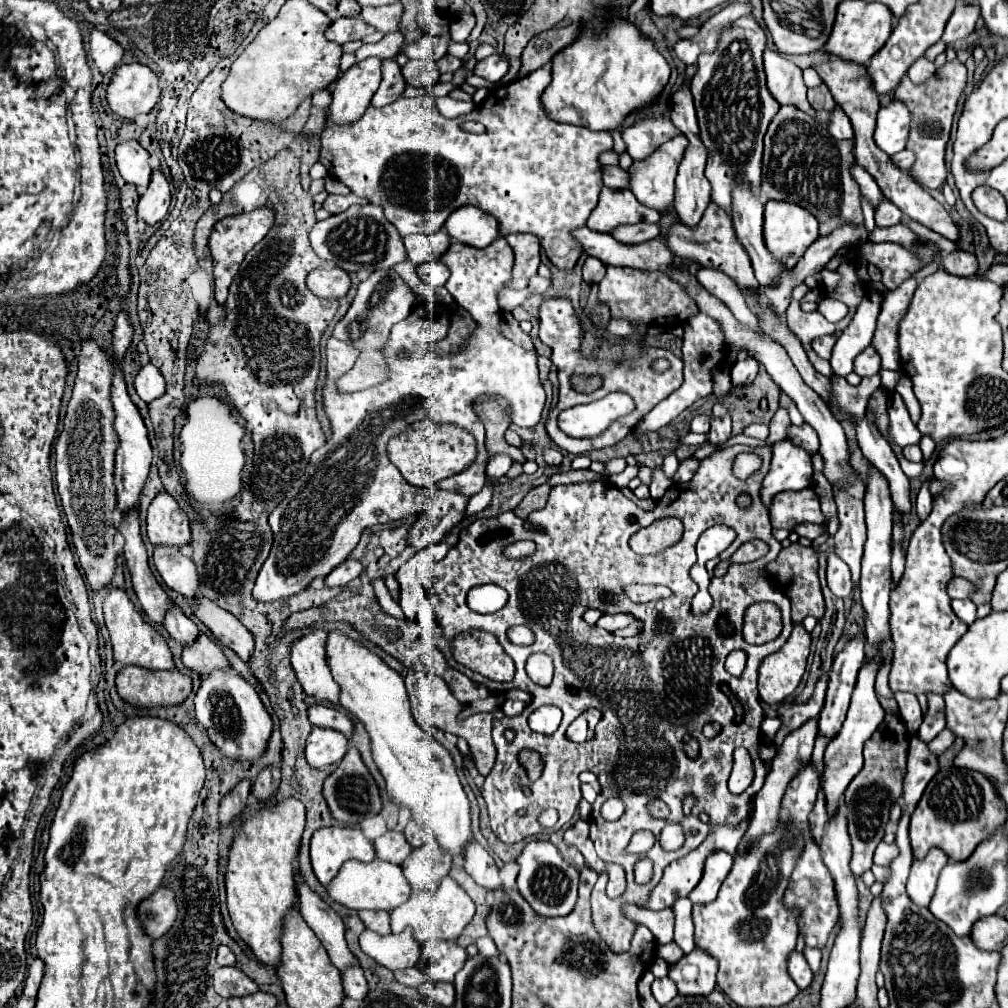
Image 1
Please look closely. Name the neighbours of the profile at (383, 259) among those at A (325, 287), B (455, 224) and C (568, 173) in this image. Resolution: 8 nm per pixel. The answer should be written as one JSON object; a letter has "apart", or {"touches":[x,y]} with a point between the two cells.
{"A":{"touches":[339,267]},"B":"apart","C":{"touches":[386,217]}}

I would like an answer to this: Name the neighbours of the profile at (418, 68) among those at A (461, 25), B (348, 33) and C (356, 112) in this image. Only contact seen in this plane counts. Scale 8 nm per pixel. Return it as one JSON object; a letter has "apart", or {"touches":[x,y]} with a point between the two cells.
{"A":"apart","B":"apart","C":"apart"}

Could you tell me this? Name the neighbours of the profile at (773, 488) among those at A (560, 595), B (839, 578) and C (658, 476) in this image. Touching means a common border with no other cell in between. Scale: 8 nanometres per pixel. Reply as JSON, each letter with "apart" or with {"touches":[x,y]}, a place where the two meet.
{"A":{"touches":[764,478]},"B":"apart","C":"apart"}

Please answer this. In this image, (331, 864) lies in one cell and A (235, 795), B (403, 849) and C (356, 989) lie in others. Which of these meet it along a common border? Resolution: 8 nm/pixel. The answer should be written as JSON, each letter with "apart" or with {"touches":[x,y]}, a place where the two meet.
{"A":"apart","B":{"touches":[373,849]},"C":"apart"}

